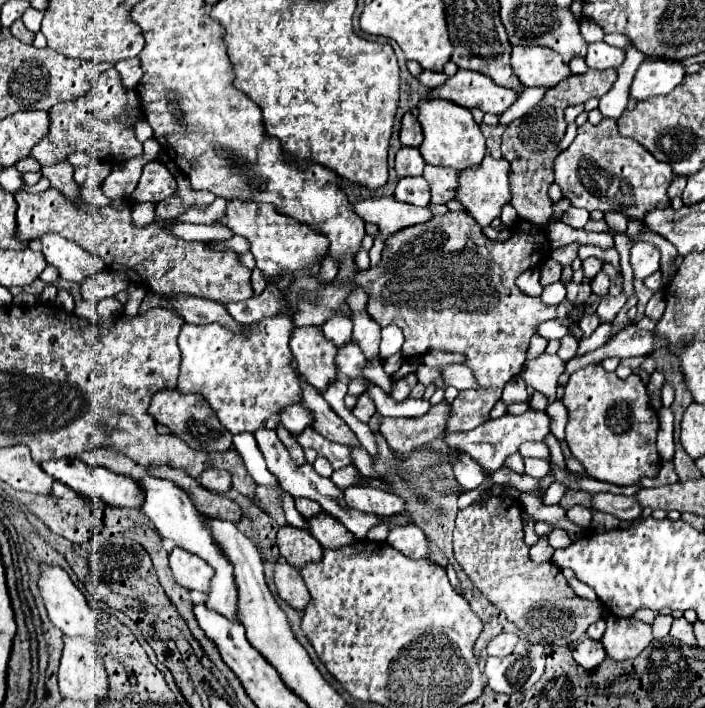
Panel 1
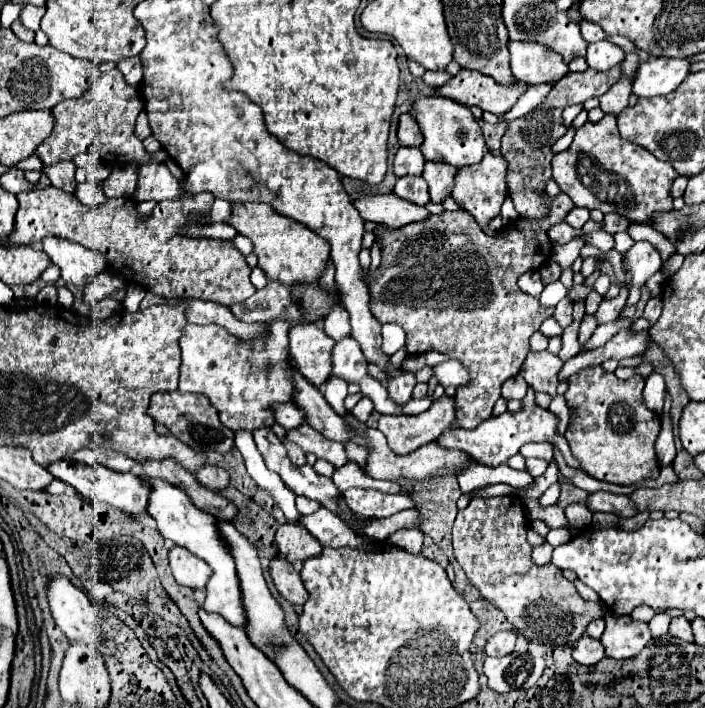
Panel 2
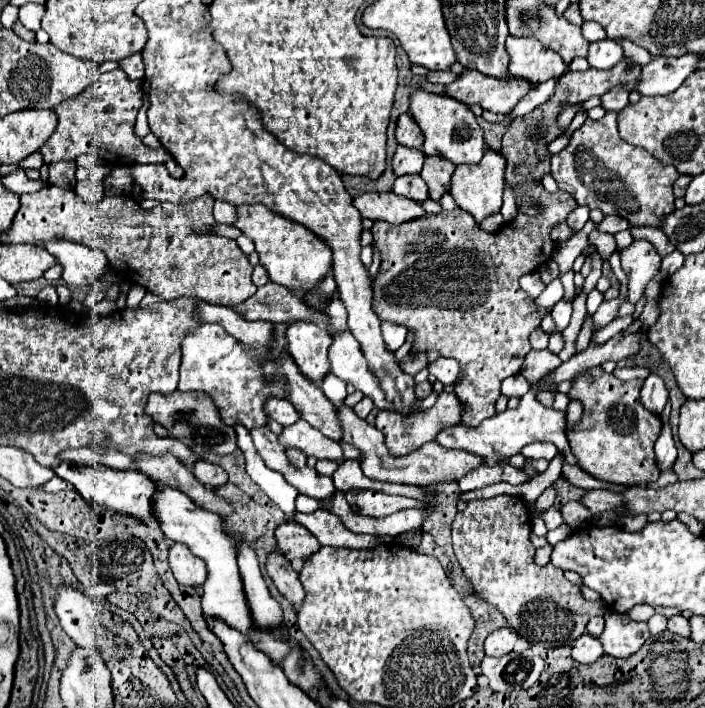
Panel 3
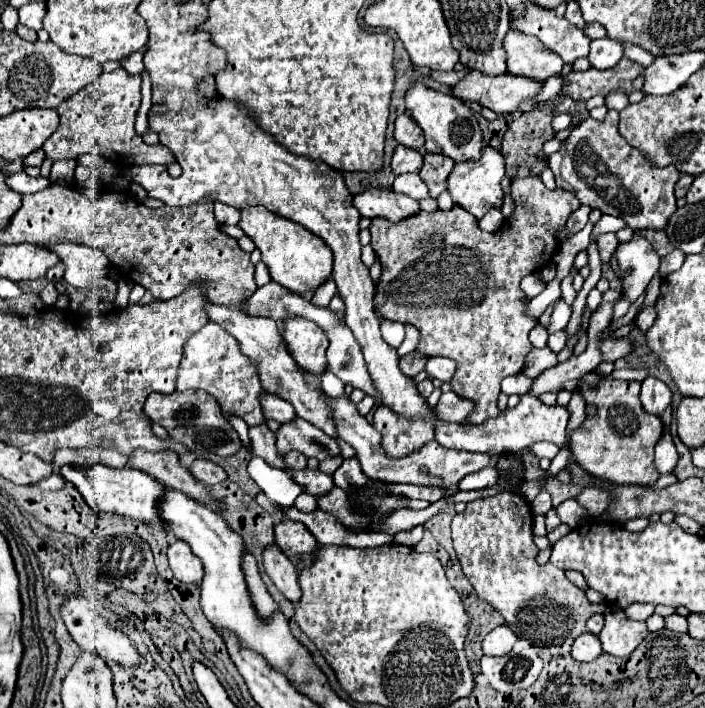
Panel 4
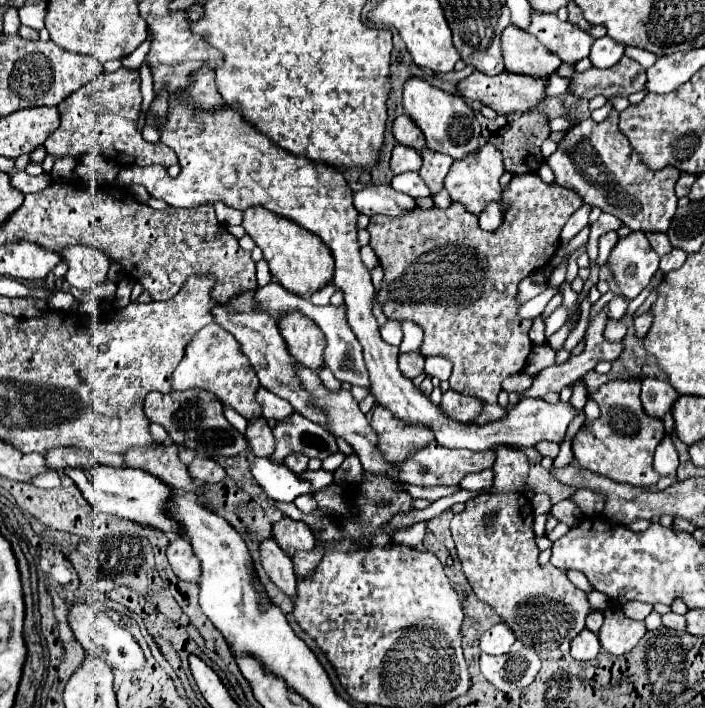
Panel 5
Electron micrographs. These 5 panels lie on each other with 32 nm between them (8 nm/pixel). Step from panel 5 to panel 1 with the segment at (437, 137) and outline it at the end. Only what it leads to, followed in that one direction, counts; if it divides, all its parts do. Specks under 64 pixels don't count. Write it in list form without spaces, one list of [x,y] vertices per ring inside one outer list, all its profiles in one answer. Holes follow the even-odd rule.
[[[442,98],[434,100],[420,100],[416,106],[416,118],[420,120],[424,142],[420,144],[420,152],[428,164],[436,166],[450,166],[458,172],[470,166],[478,166],[486,154],[486,142],[482,136],[480,126],[474,122],[472,112],[464,106],[452,104]]]

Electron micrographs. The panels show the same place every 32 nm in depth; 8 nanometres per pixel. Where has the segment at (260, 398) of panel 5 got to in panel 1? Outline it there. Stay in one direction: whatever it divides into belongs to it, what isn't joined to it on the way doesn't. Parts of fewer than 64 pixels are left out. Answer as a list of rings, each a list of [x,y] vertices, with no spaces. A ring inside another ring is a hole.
[[[292,404],[280,410],[280,424],[290,432],[300,432],[306,426],[312,426],[312,416],[304,406]]]

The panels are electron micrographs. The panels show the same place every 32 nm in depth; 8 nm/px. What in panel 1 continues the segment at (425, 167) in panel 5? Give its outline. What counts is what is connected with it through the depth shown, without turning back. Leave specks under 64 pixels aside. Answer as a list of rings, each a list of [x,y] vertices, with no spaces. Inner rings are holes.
[[[426,164],[422,176],[424,176],[426,182],[430,184],[432,204],[444,204],[444,202],[448,202],[448,200],[454,198],[456,180],[458,180],[458,172],[456,172],[454,168]]]

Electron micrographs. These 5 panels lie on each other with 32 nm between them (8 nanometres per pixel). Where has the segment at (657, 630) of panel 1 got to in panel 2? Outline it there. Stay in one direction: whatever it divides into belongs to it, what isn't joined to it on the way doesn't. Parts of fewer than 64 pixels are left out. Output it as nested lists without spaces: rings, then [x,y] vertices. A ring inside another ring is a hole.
[[[656,614],[652,620],[650,620],[650,630],[652,630],[652,636],[658,638],[658,636],[664,636],[668,632],[668,624],[670,624],[670,616],[668,614]]]

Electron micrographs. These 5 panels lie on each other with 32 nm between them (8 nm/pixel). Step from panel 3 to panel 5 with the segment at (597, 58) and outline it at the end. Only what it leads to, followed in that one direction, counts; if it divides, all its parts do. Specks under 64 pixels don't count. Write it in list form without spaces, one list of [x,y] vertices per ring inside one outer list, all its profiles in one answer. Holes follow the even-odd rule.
[[[602,36],[592,44],[590,60],[596,68],[610,68],[624,56],[625,46],[612,40],[610,36]]]

